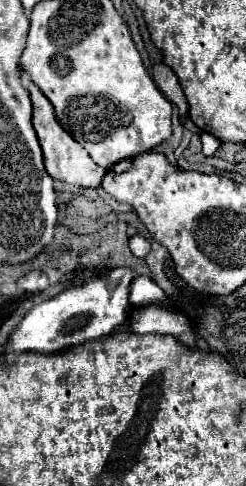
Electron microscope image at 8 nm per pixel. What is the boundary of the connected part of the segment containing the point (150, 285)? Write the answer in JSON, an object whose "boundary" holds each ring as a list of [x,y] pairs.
{"boundary":[[[136,276],[130,284],[130,304],[132,306],[148,306],[148,304],[156,304],[168,306],[168,300],[162,292],[162,288],[156,286],[156,282],[148,276]]]}

